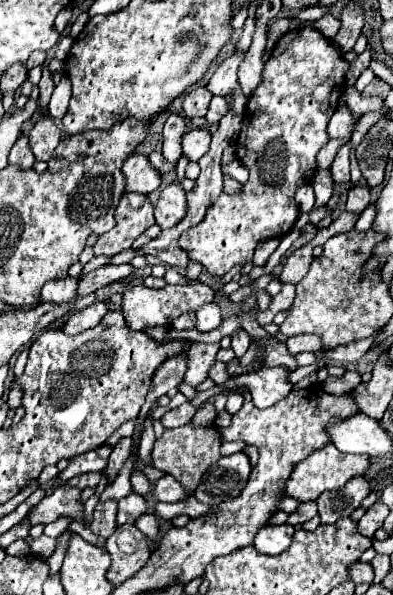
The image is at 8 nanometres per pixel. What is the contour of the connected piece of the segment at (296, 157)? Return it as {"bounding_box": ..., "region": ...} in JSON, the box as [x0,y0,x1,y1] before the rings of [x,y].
{"bounding_box":[180,28,350,276],"region":[[[296,28],[288,30],[274,46],[270,60],[264,66],[264,80],[248,98],[244,110],[244,126],[236,140],[238,160],[250,170],[250,178],[244,184],[242,196],[222,194],[206,212],[204,220],[186,230],[180,238],[180,248],[188,252],[188,258],[200,262],[210,274],[224,276],[234,266],[246,266],[252,262],[254,250],[260,242],[268,238],[286,236],[298,220],[298,204],[294,202],[296,188],[312,182],[316,174],[316,154],[328,144],[326,124],[340,106],[340,98],[346,90],[346,72],[350,64],[344,60],[342,52],[334,42],[322,36],[314,28]]]}

